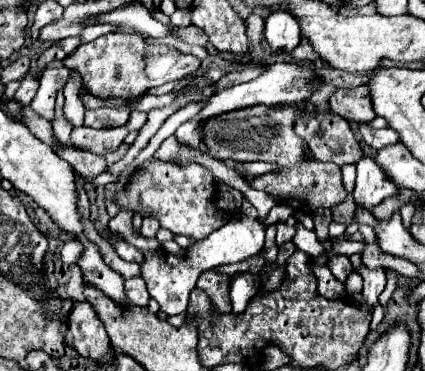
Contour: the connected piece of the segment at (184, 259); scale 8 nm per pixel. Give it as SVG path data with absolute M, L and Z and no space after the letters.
M241 214L241 216L233 218L231 222L227 222L225 226L221 226L219 230L211 232L207 238L187 246L183 256L169 254L165 250L143 252L143 262L139 264L141 266L141 278L145 280L151 298L155 298L159 302L161 312L165 312L167 316L181 314L187 310L189 294L195 288L197 278L205 270L257 256L263 250L263 242L265 242L265 226L259 220L253 220L245 214Z

